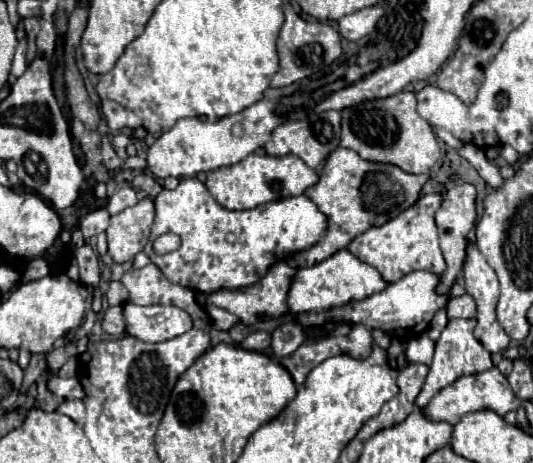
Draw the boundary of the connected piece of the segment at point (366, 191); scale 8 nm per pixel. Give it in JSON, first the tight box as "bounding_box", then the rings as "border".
{"bounding_box":[286,148,428,268],"border":[[[336,148],[334,152],[330,152],[330,156],[326,156],[318,184],[306,188],[304,192],[304,196],[312,200],[316,208],[326,216],[326,234],[312,248],[290,256],[286,264],[290,264],[292,268],[302,268],[306,260],[306,266],[312,266],[316,262],[322,262],[330,254],[346,248],[354,238],[358,238],[368,228],[382,226],[406,208],[410,208],[420,198],[420,190],[426,182],[428,174],[416,176],[402,172],[398,166],[392,164],[370,164],[348,148]]]}

